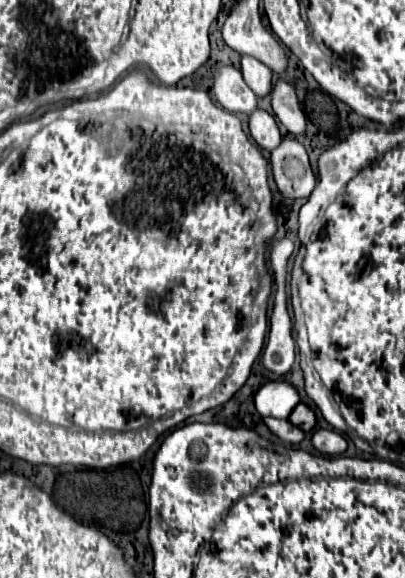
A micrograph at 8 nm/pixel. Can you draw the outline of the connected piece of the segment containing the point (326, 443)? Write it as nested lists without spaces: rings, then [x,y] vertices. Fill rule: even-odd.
[[[332,429],[314,431],[312,445],[322,455],[342,455],[346,451],[346,439],[338,431],[332,431]]]

